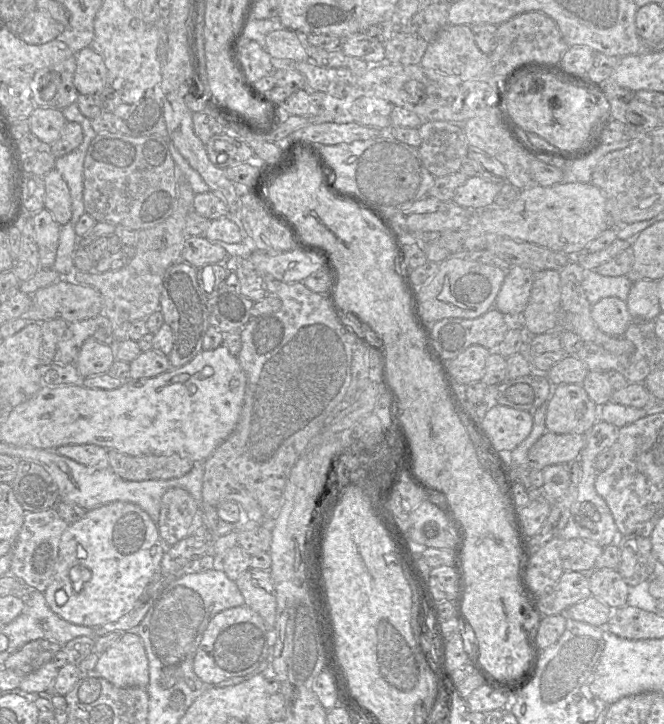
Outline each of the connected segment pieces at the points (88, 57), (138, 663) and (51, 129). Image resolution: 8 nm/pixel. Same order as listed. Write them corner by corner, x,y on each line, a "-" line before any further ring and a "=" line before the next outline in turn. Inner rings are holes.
91,47
76,55
74,86
80,95
93,96
109,87
109,74
102,56
=
133,631
125,632
118,642
99,656
94,671
117,687
146,689
149,664
140,636
=
35,107
29,115
30,132
33,133
44,146
51,146
62,134
67,123
62,110

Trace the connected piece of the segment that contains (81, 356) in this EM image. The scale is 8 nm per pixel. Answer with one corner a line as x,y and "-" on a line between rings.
88,338
83,343
75,362
82,378
107,373
116,360
110,345

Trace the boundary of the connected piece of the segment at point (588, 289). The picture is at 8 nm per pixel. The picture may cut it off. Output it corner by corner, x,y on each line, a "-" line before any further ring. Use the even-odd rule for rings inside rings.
584,269
583,290
591,306
606,297
626,301
631,286
626,276
603,276
595,270

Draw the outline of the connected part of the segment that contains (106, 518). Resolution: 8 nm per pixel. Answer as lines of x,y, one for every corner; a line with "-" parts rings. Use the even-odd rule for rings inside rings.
116,501
88,510
79,521
69,525
62,534
54,575
44,591
45,600
54,613
76,625
97,628
114,622
131,611
141,600
149,583
160,572
164,554
165,544
160,537
157,523
139,506
-
76,565
83,566
82,576
79,581
72,584
69,571
-
60,589
68,596
67,603
62,606
57,605
55,600
55,594

